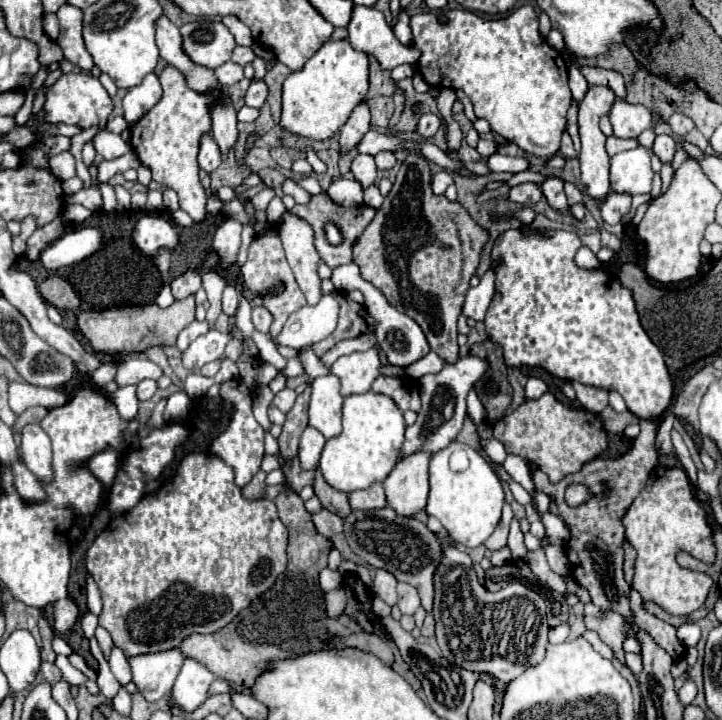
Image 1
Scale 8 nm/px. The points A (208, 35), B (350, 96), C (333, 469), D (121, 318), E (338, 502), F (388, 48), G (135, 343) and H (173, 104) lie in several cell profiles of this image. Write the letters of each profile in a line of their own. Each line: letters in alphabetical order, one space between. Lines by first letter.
A
B
C
D G
E
F
H

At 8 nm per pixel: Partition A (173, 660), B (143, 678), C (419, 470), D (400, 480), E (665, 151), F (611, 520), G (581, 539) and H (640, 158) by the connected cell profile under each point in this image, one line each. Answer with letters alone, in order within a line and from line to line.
A B
C D
E
F G
H

